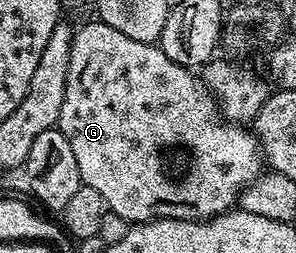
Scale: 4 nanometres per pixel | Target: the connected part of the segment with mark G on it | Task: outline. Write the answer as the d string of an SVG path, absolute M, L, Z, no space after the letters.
M88 20L81 26L84 27L77 29L72 35L70 68L66 68L66 97L62 99L58 123L58 129L66 136L66 140L70 140L74 160L78 160L81 183L94 188L94 192L98 192L98 196L102 196L102 200L108 205L109 211L122 216L130 224L153 222L156 218L177 218L194 222L227 214L237 205L240 193L262 173L262 151L257 135L243 125L228 121L220 113L220 104L216 101L215 94L197 75L196 78L192 75L195 73L189 67L174 64L174 60L170 60L170 56L166 56L159 45L130 40L130 36L122 36L118 28L110 28L110 24L99 20Z

